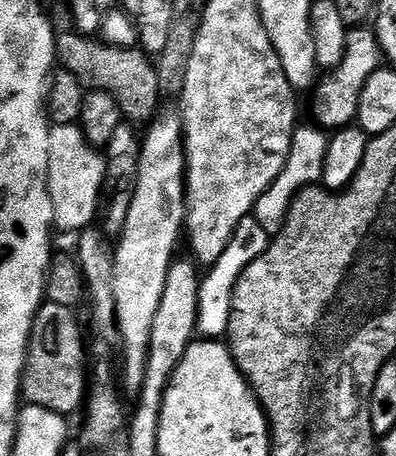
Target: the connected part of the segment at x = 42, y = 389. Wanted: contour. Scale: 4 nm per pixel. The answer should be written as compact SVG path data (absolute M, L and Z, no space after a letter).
M49 301L41 303L36 319L32 322L32 337L28 341L28 361L24 364L22 395L29 404L53 410L54 413L72 417L85 406L90 386L90 367L84 364L84 335L80 332L80 323L76 320L76 311L66 305Z

